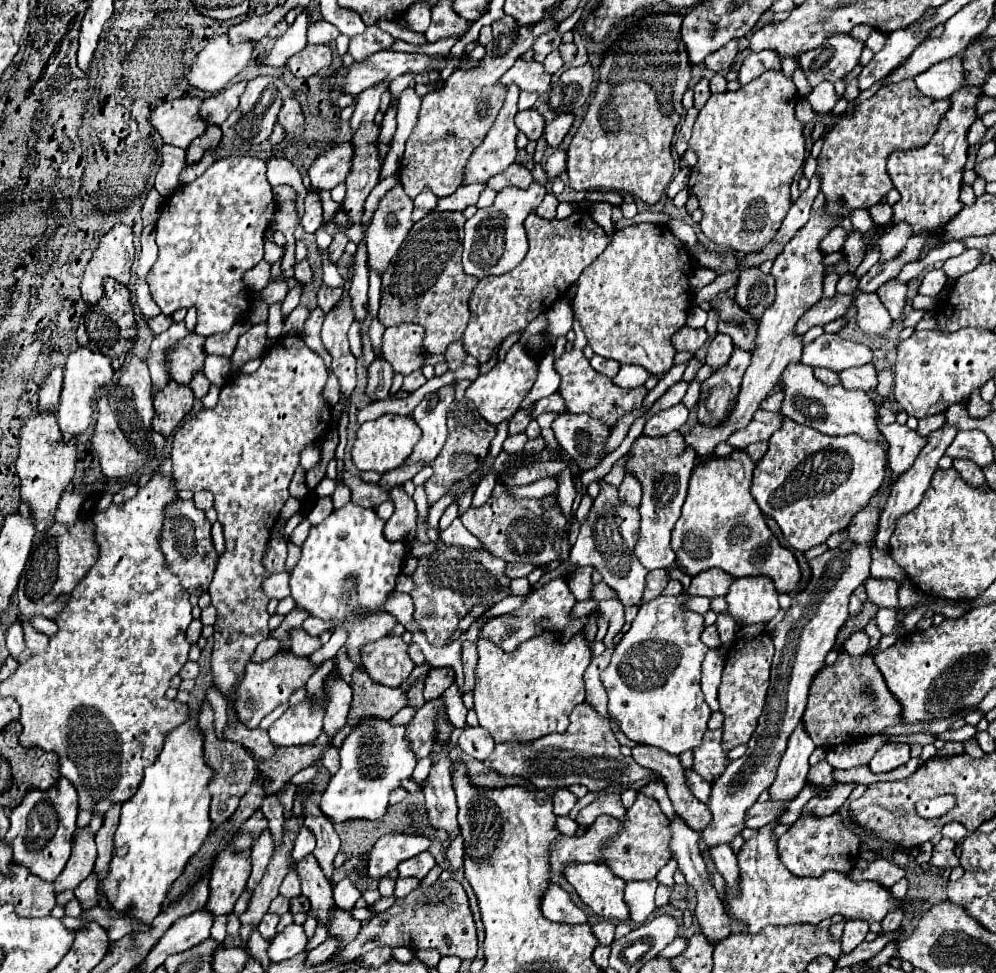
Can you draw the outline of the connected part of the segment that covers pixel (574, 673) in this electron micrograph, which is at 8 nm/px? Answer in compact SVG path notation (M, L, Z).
M541 635L541 639L529 639L529 643L521 643L517 651L503 653L493 647L487 639L477 643L479 651L479 665L477 665L477 691L475 697L475 711L479 717L479 725L489 731L495 743L505 741L533 741L549 733L565 733L569 727L569 713L577 703L585 701L585 687L583 687L583 673L591 663L591 649L581 635L573 635L569 643L557 643L553 635Z

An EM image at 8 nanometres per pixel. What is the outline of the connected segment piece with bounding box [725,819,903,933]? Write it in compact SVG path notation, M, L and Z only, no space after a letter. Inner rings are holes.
M777 819L757 831L757 837L743 843L737 853L739 861L739 891L733 895L725 885L725 911L729 917L747 925L747 933L757 933L767 925L793 925L793 923L821 923L837 913L845 919L861 919L867 923L883 921L883 917L903 901L895 901L889 889L873 881L853 883L847 875L825 871L821 877L797 877L781 861L777 853L777 837L773 829Z

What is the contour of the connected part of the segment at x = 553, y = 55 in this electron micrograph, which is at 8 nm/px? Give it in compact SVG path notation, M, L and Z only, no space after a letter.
M551 51L551 53L547 55L547 59L543 61L543 65L545 65L545 71L547 71L547 73L555 75L555 73L565 65L565 63L563 63L563 59L561 59L559 51Z

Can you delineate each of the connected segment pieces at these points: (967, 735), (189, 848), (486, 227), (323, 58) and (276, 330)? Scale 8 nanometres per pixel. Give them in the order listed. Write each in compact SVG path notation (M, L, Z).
M966 724L958 730L948 730L945 733L940 733L937 735L937 738L942 739L943 741L965 741L968 740L977 733L975 726Z
M189 717L187 723L167 735L157 763L145 769L145 779L141 787L129 801L123 803L119 827L113 837L113 859L109 863L107 877L101 881L101 891L115 911L143 925L151 925L151 921L161 913L163 901L173 881L183 873L187 861L201 849L203 841L209 835L209 779L213 779L213 773L209 771L209 767L205 767L203 761L201 731L197 727L197 719Z
M533 183L525 191L507 187L505 191L497 193L495 203L491 207L477 209L477 213L465 221L463 271L477 279L485 279L489 275L503 275L503 273L515 269L527 253L523 221L535 207L539 207L543 197L545 197L545 187L537 185L537 183Z
M307 45L303 51L293 55L285 67L295 77L311 77L327 73L327 45Z
M273 305L269 307L269 319L267 319L267 325L269 325L269 331L267 331L267 337L269 339L279 339L283 335L283 313L281 313L281 307L279 305Z

